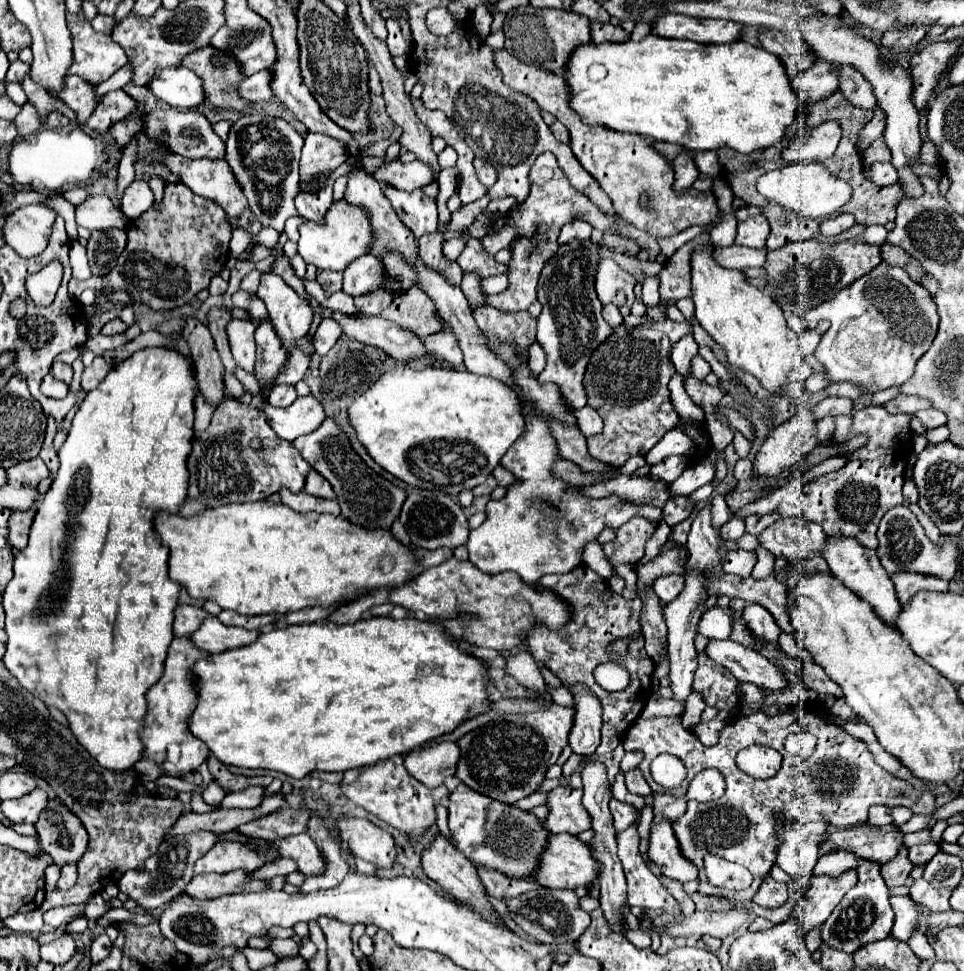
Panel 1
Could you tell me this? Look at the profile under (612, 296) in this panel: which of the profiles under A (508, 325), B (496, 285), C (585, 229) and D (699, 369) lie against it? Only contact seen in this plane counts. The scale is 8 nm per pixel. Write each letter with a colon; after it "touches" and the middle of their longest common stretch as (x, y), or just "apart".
A: apart
B: apart
C: apart
D: apart

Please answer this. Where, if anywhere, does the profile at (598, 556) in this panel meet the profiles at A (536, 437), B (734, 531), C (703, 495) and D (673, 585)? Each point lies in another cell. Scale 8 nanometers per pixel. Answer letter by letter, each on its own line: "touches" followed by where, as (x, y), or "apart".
A: touches (584, 548)
B: apart
C: apart
D: apart

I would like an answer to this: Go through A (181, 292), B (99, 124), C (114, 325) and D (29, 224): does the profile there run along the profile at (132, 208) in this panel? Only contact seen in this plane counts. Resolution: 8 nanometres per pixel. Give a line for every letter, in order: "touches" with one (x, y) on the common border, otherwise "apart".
A: touches (142, 212)
B: apart
C: apart
D: apart

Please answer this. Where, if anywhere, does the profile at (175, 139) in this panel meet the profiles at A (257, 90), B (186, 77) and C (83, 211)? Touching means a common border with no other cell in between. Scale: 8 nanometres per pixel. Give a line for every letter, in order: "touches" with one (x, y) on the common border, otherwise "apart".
A: apart
B: touches (179, 108)
C: apart

